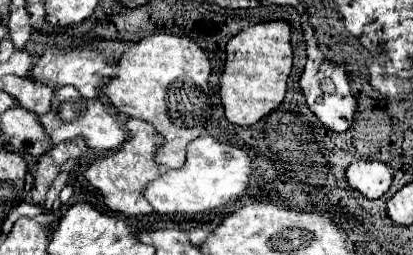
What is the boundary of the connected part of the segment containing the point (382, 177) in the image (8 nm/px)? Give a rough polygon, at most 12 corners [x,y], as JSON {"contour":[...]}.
{"contour":[[360,158],[346,168],[348,184],[364,196],[388,192],[394,170]]}

